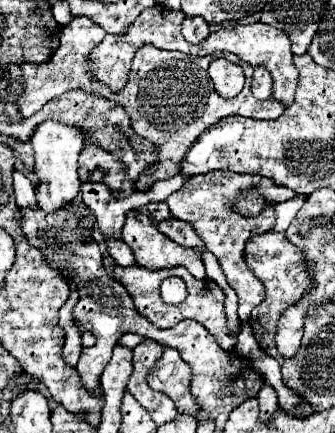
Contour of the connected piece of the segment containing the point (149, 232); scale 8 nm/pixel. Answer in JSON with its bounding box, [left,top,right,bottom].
[122,210,206,280]

